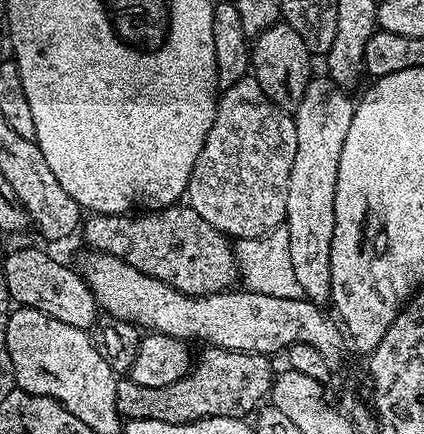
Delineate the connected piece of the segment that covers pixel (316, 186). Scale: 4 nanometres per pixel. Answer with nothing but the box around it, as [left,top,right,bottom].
[284,75,356,306]

